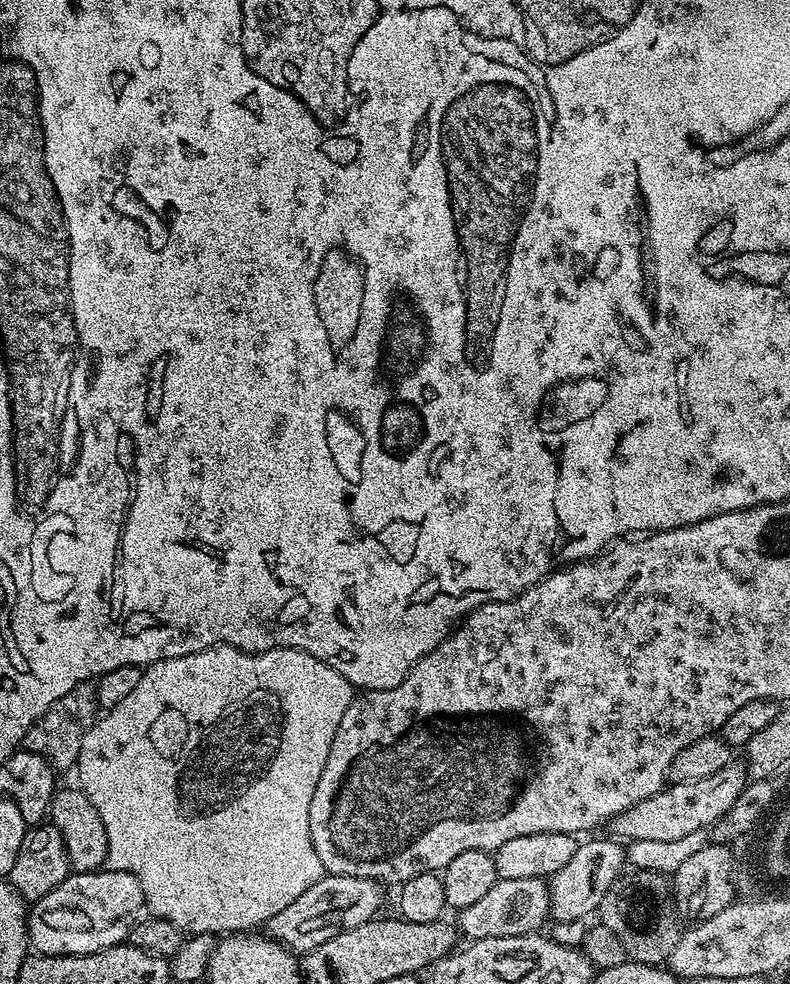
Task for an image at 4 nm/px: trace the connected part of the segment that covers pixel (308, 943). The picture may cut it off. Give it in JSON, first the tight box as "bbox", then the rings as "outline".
{"bbox":[267,874,386,953],"outline":[[[325,874],[318,882],[314,882],[314,886],[310,886],[310,890],[305,890],[299,898],[294,898],[294,902],[290,902],[290,906],[285,906],[279,914],[274,914],[274,918],[268,920],[267,935],[294,953],[313,952],[315,948],[322,946],[322,942],[342,934],[354,926],[362,926],[367,920],[377,919],[379,912],[376,911],[384,904],[384,892],[386,892],[385,885],[381,884],[379,880]]]}

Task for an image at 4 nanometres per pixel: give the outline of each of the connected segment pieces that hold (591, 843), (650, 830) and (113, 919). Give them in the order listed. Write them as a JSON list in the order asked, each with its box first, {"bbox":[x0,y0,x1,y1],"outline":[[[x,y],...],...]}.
[{"bbox":[548,839,626,921],"outline":[[[607,839],[588,840],[585,844],[584,841],[577,843],[574,858],[570,858],[570,862],[562,866],[562,870],[551,876],[548,886],[548,911],[553,921],[587,921],[588,915],[591,912],[593,915],[599,909],[602,898],[606,898],[606,890],[610,890],[610,886],[614,886],[614,882],[621,879],[626,868],[625,845],[615,839]]]},{"bbox":[606,762,750,842],"outline":[[[733,762],[718,770],[718,774],[710,774],[710,778],[698,778],[698,782],[682,782],[681,784],[669,783],[658,794],[646,798],[630,810],[618,814],[614,819],[609,820],[606,828],[612,832],[611,835],[620,842],[631,842],[641,840],[642,842],[674,842],[674,838],[686,838],[686,834],[704,832],[711,829],[716,821],[720,820],[738,802],[738,794],[750,783],[750,775],[743,763]]]},{"bbox":[27,870,144,956],"outline":[[[111,870],[72,872],[50,894],[31,905],[27,918],[28,943],[41,956],[101,952],[127,941],[144,907],[144,891],[134,874]]]}]

